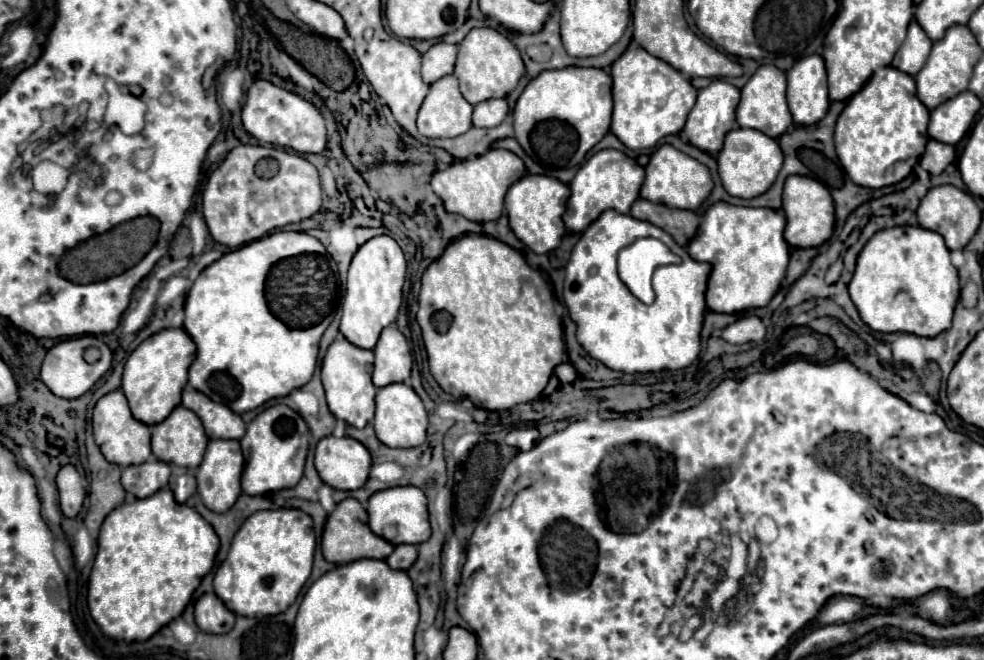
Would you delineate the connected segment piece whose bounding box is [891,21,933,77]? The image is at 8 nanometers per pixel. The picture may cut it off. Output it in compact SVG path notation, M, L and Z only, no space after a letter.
M913 21L911 27L907 29L907 37L905 37L903 45L899 47L899 51L895 53L895 59L893 59L891 65L913 77L921 71L923 63L927 61L931 45L933 45L933 41L927 39L927 35L919 27L919 23Z

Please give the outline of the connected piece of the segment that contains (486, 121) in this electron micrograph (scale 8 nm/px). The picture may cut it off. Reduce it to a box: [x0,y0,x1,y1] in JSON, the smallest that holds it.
[473,99,509,127]

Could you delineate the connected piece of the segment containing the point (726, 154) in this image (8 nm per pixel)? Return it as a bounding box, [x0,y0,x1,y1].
[717,129,783,199]

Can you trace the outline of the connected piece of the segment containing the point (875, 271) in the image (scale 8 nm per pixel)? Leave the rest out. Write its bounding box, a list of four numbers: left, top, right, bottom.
[849,227,959,337]

